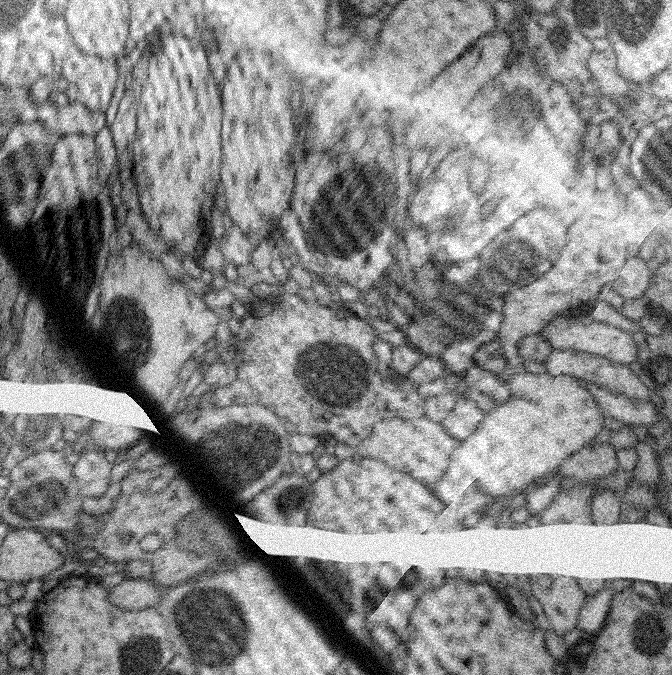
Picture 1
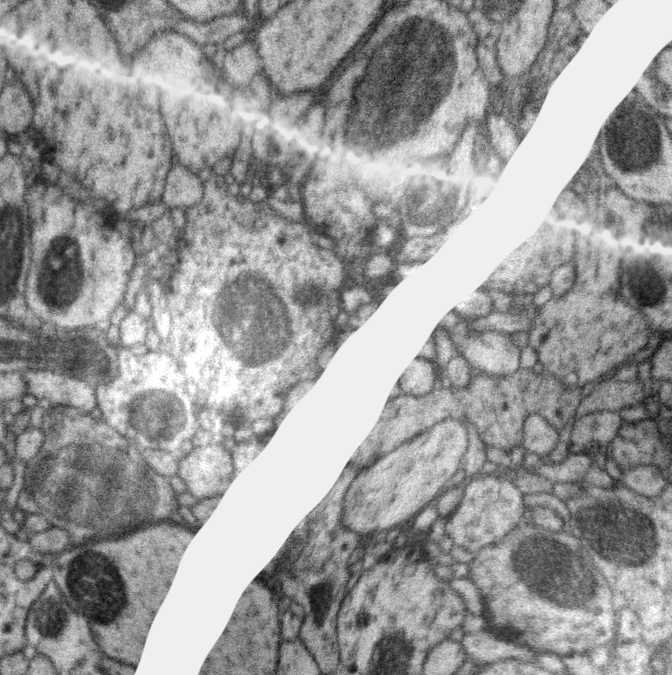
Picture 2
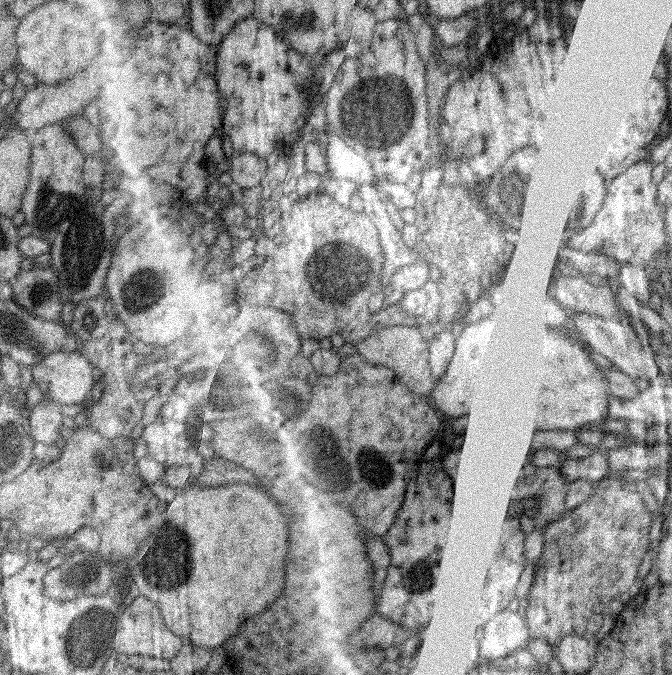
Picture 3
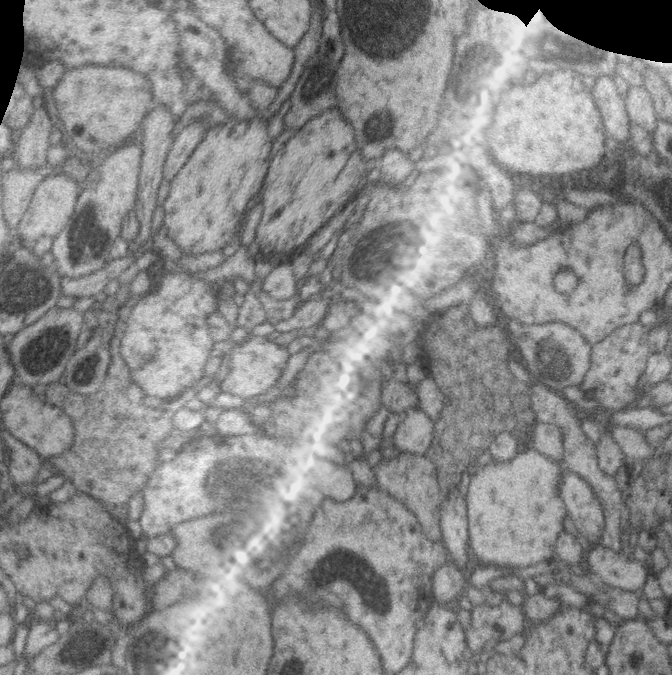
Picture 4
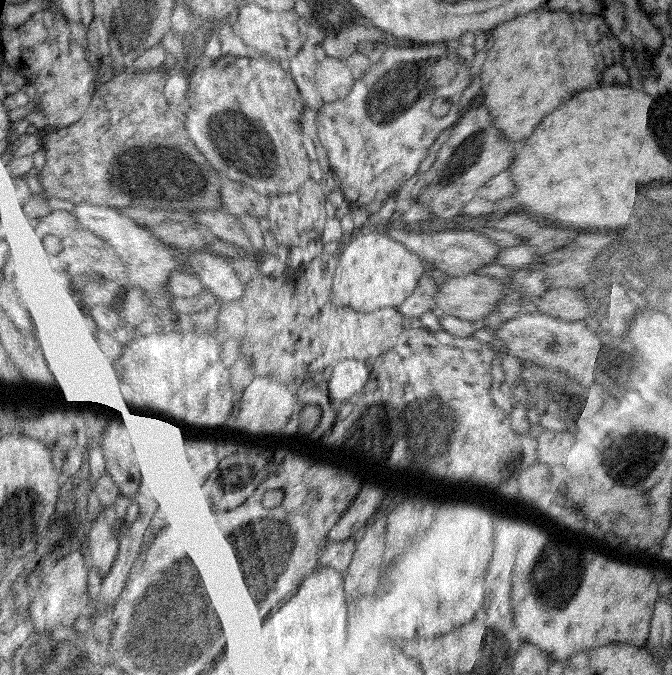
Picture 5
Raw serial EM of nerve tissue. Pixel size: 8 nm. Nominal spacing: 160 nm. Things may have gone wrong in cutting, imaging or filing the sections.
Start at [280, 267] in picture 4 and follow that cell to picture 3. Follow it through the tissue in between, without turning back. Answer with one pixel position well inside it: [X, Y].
[247, 170]

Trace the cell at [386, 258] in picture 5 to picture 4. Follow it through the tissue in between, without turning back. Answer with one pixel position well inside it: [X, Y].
[516, 515]

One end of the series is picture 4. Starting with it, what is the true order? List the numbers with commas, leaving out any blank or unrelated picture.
4, 3, 1, 2, 5

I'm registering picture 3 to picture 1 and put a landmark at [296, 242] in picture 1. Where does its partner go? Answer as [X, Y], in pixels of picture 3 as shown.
[325, 129]

